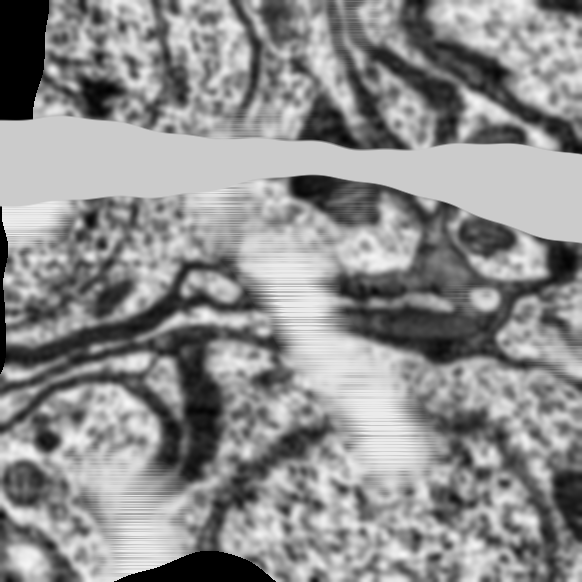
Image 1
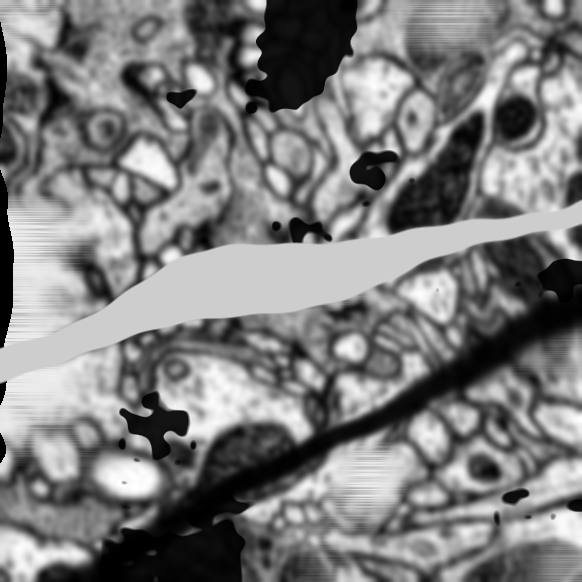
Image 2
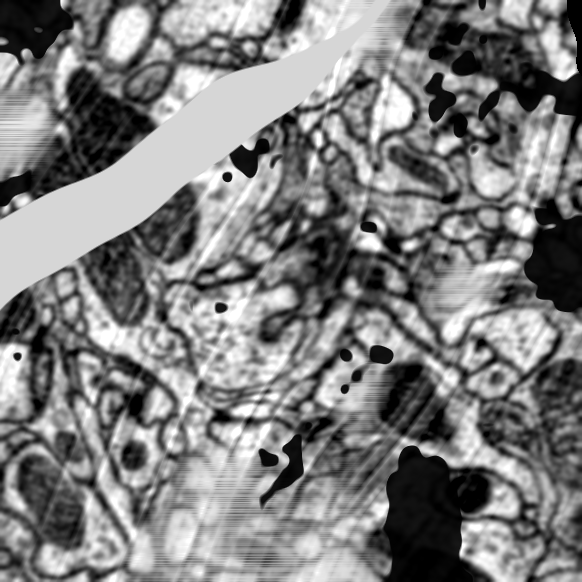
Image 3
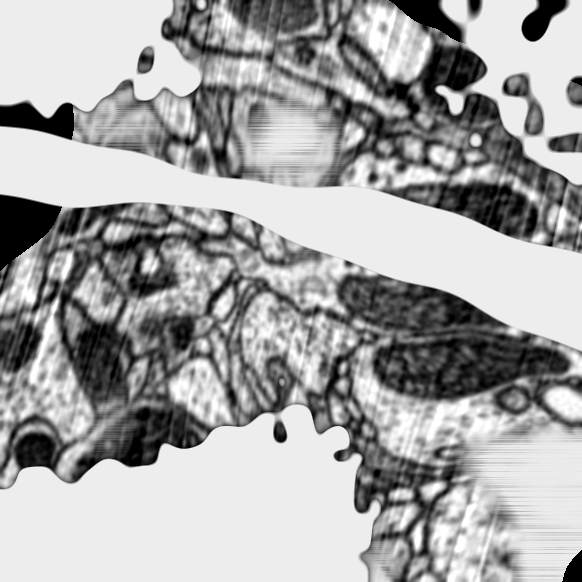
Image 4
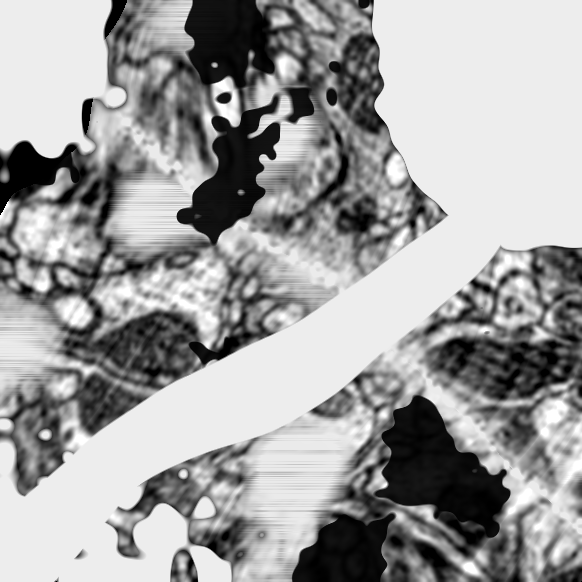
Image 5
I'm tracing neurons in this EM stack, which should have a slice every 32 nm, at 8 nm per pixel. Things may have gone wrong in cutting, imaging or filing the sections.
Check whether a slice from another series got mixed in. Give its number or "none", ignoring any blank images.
1

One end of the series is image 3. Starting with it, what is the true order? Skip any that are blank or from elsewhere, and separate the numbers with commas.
3, 4, 2, 5

